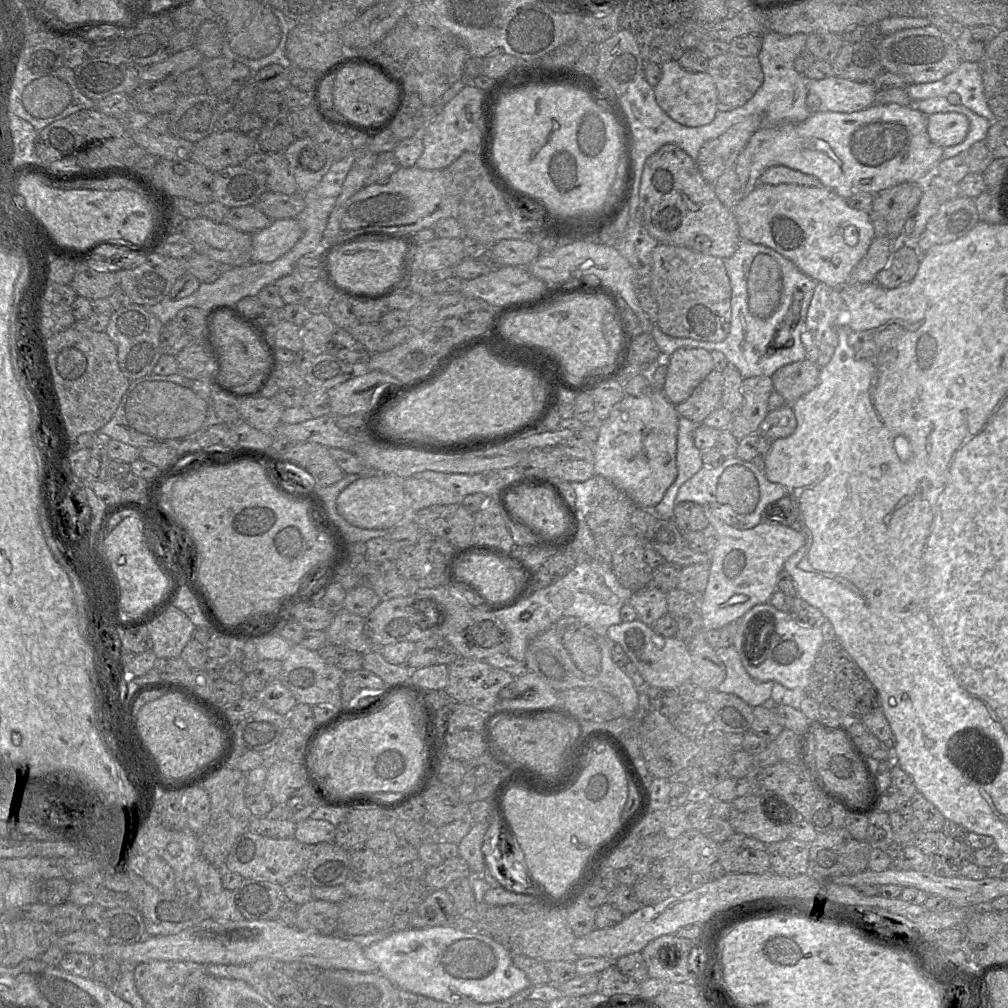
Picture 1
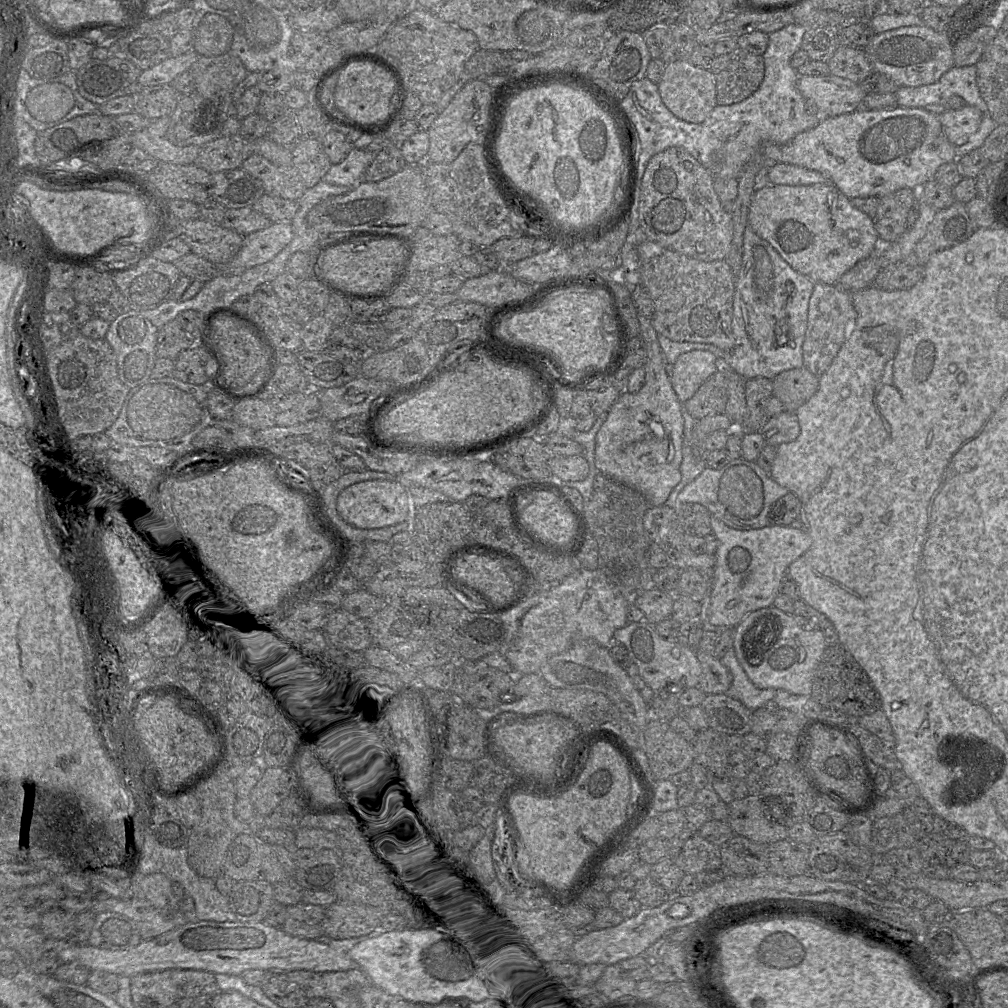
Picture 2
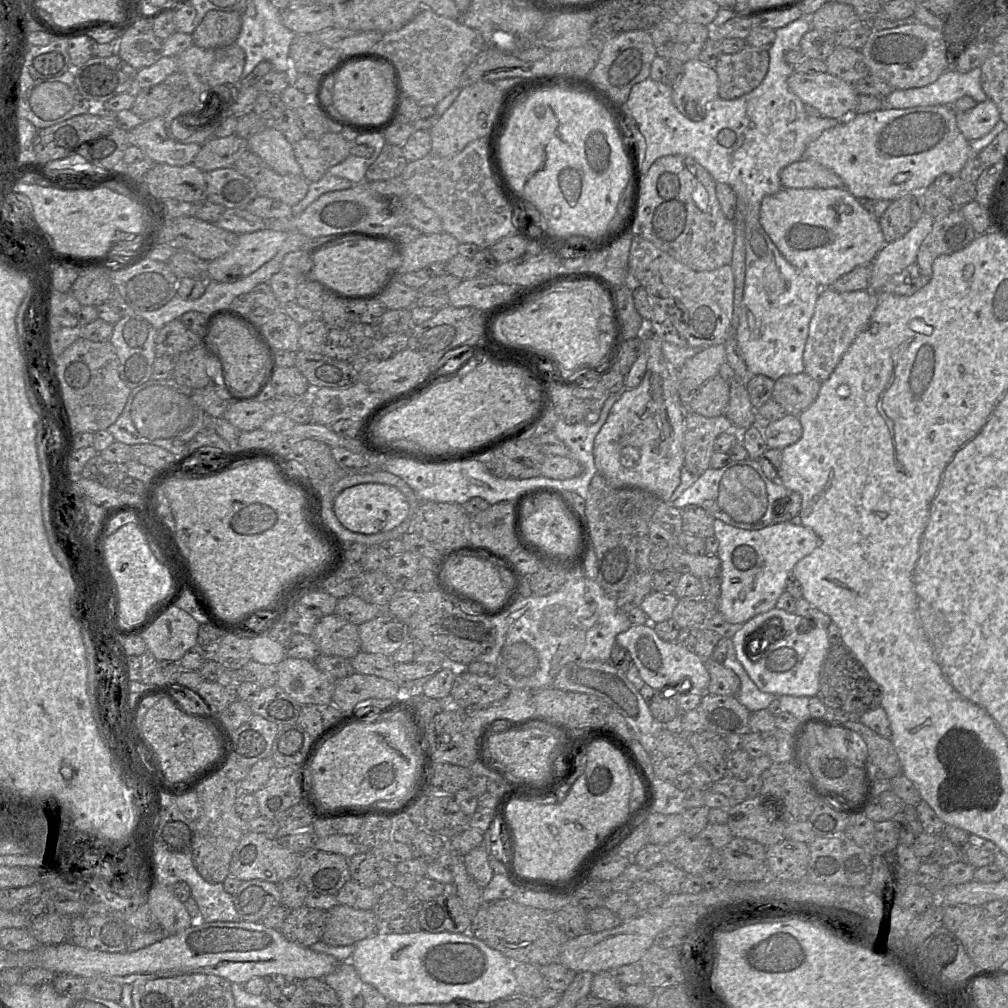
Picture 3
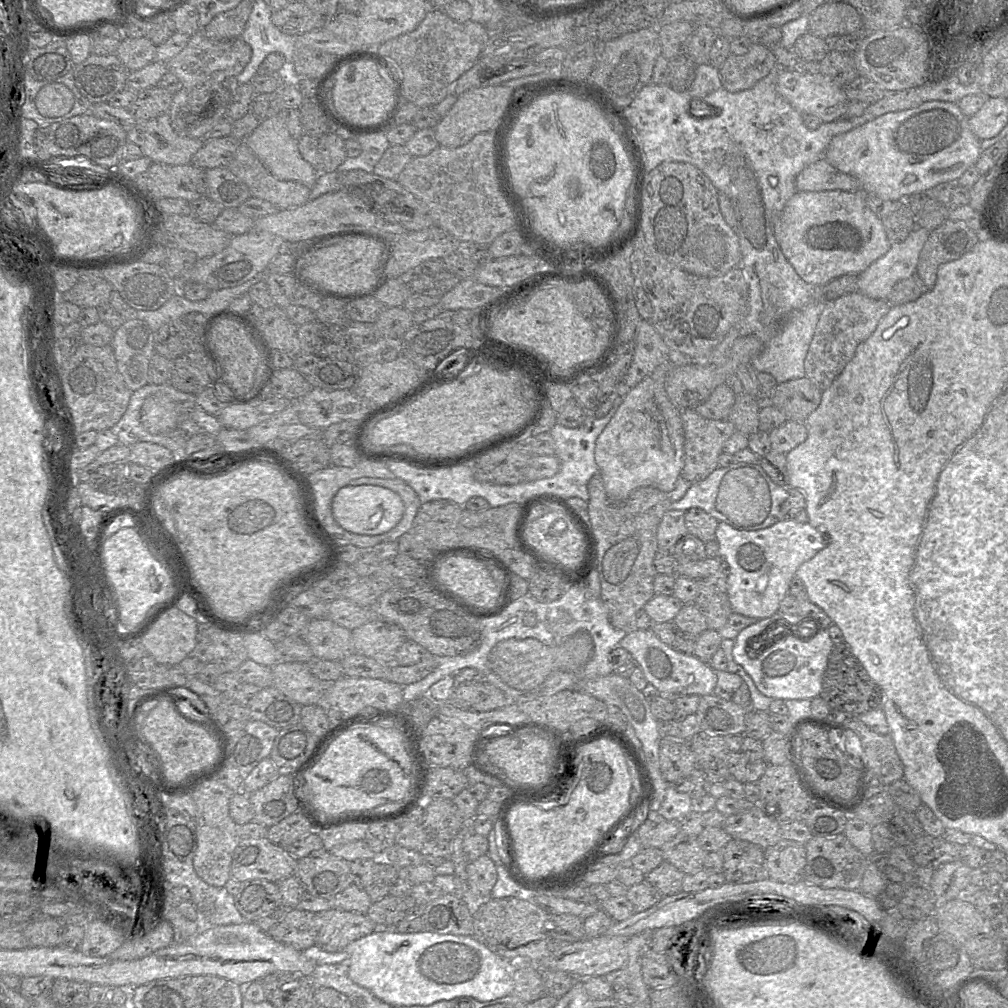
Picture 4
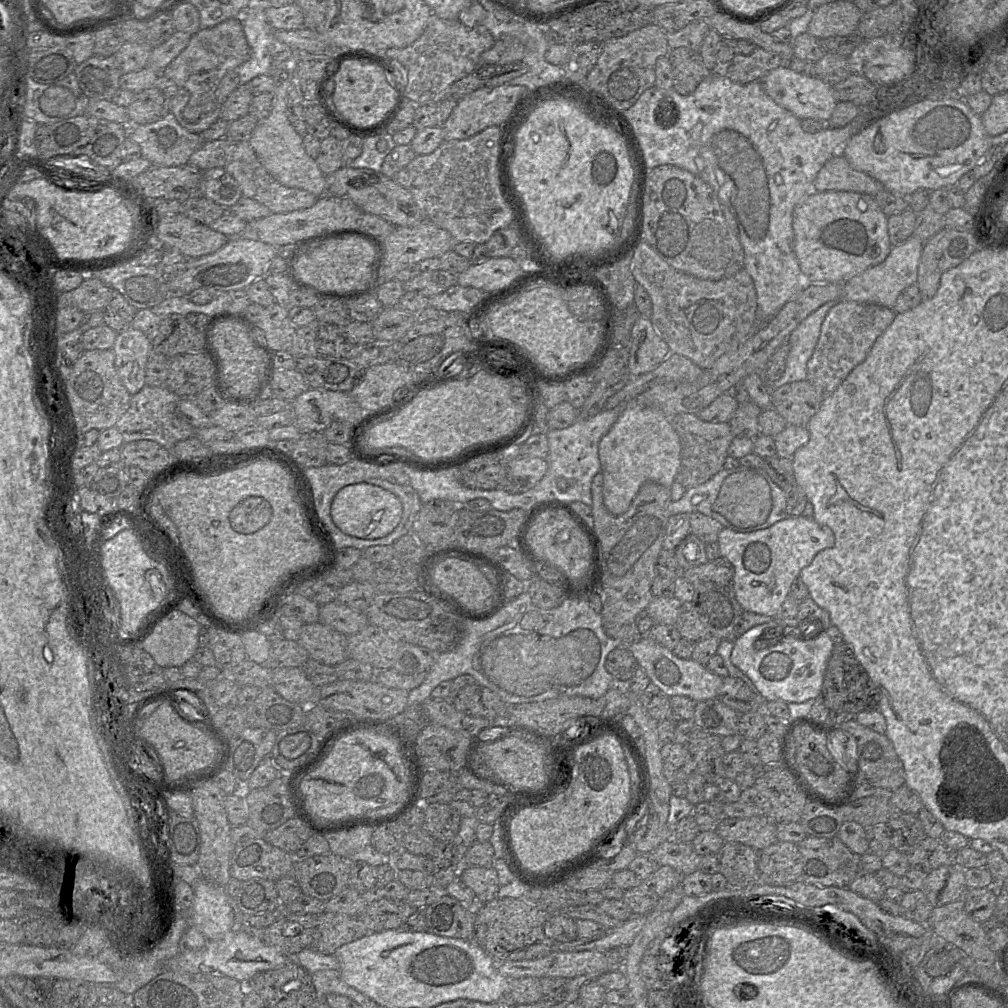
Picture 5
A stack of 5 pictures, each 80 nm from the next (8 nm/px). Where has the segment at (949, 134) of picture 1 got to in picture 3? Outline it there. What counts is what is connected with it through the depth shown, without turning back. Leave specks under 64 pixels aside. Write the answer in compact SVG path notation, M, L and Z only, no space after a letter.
M990 99L964 112L956 112L957 127L968 141L988 134L999 120L998 107Z

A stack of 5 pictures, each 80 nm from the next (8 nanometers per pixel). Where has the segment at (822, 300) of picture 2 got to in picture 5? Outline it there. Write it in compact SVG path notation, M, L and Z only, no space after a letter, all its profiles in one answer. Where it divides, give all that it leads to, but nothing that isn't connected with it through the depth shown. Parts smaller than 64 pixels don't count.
M837 300L821 325L819 339L807 363L807 380L823 399L831 395L849 373L867 358L876 340L895 317L895 312L885 306Z

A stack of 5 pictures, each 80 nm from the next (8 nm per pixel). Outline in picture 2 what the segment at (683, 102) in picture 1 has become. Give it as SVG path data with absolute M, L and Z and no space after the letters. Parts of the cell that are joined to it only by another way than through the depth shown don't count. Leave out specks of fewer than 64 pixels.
M689 60L666 63L661 81L657 84L665 106L677 118L689 123L702 123L717 104L716 80L711 70L695 66Z

